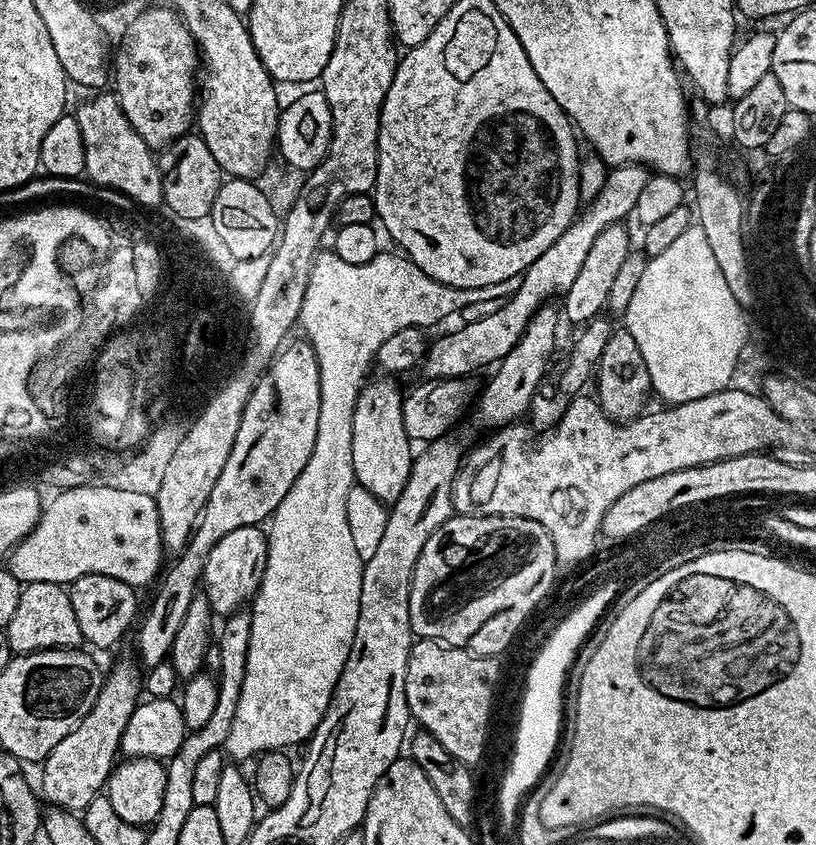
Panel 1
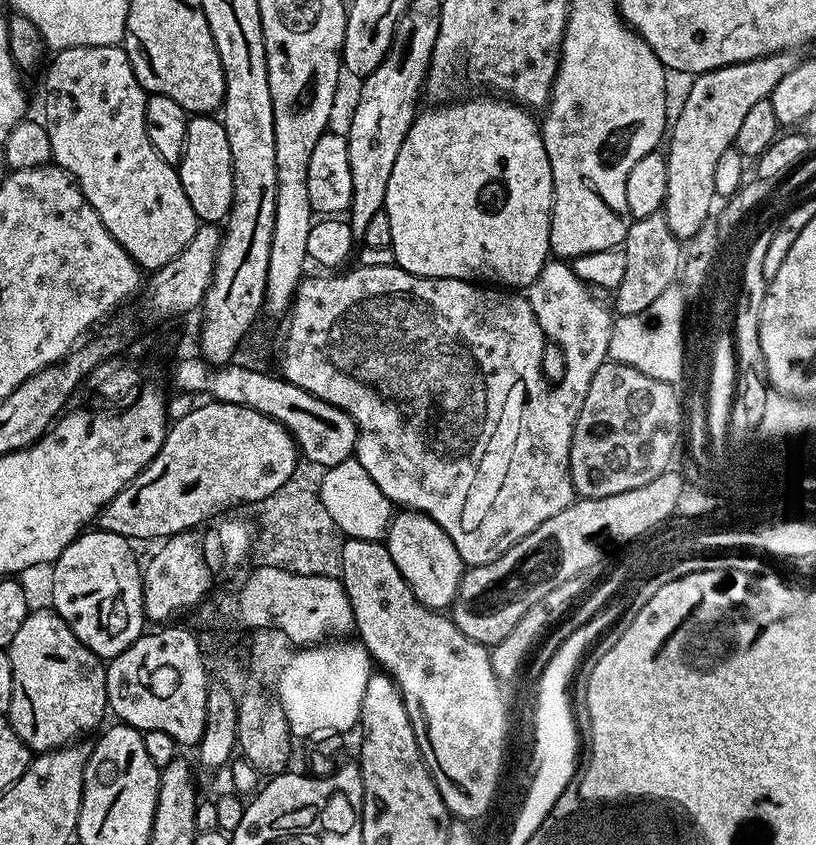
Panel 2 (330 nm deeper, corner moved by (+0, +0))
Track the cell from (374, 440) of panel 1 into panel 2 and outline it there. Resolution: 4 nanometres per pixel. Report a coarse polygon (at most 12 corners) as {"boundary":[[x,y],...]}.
{"boundary":[[426,514],[388,523],[394,566],[418,602],[451,609],[466,565]]}

